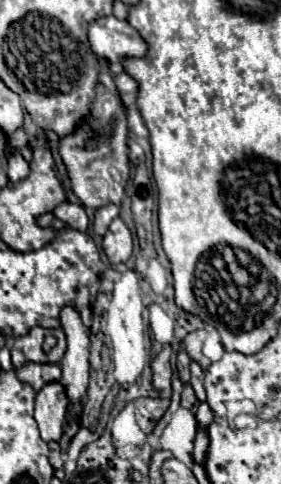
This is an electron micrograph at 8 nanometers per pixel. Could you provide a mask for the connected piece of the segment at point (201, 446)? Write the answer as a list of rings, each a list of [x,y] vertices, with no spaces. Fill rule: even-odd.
[[[198,429],[198,435],[196,435],[196,439],[194,439],[194,453],[192,453],[194,463],[204,465],[206,449],[208,449],[208,433],[202,431],[202,429]]]

